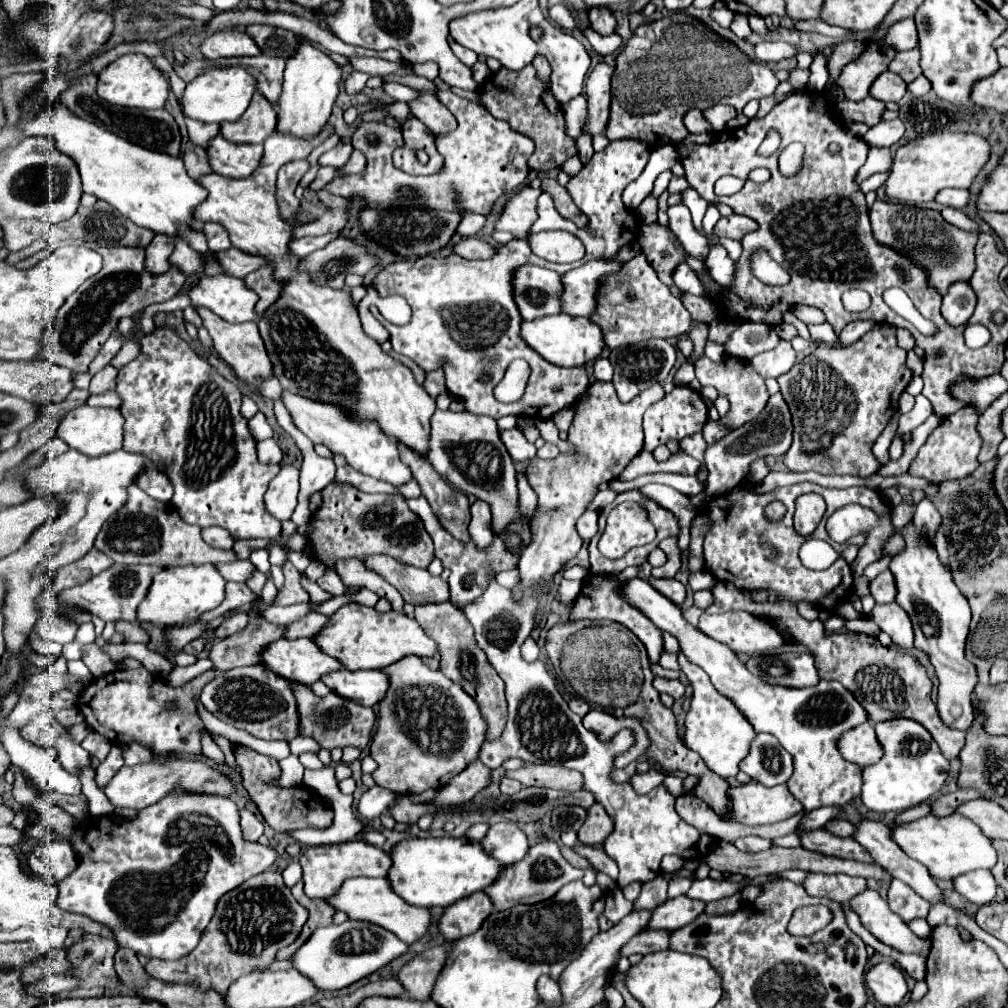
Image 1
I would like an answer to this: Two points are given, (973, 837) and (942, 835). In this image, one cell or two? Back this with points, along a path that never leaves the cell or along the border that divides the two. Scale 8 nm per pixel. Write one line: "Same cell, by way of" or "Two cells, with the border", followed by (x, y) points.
Same cell, by way of (956, 840)

